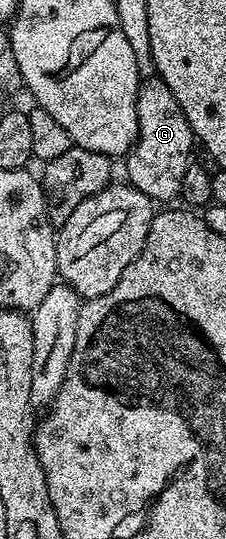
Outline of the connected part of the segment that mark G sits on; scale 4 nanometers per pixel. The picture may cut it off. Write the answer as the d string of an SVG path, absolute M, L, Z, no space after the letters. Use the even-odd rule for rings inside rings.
M158 75L140 80L137 127L139 137L135 141L134 150L125 157L126 180L137 191L151 198L152 202L174 202L171 200L179 197L181 179L185 179L185 171L193 161L191 148L196 148L197 142L195 132L189 127L189 119L185 119L185 111L181 111L181 103L173 99L173 91L169 91L169 87Z

